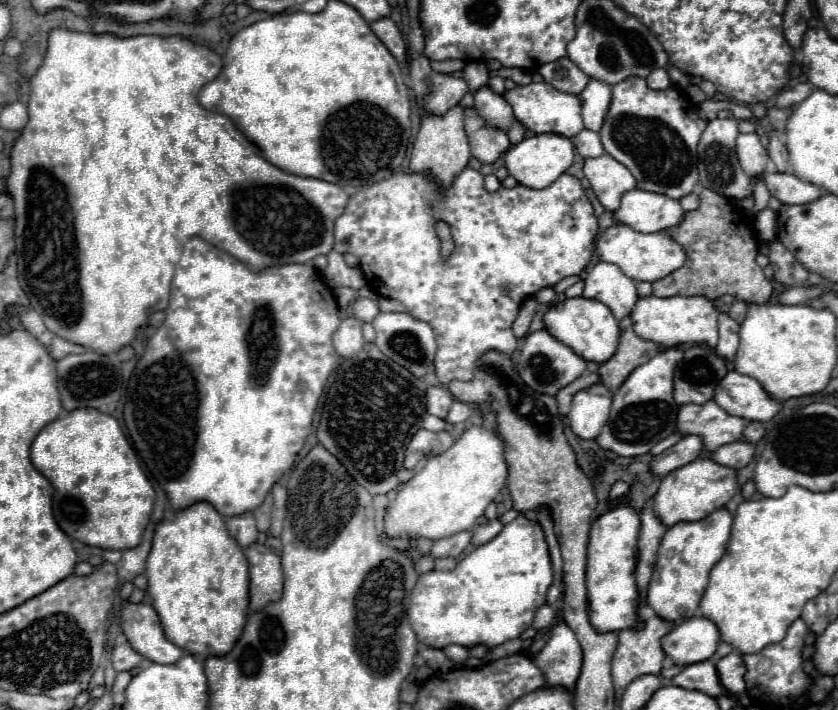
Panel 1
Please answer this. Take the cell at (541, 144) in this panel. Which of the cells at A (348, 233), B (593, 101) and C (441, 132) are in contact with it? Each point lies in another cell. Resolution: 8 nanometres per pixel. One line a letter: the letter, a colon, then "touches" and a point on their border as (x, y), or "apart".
A: touches (544, 186)
B: apart
C: apart

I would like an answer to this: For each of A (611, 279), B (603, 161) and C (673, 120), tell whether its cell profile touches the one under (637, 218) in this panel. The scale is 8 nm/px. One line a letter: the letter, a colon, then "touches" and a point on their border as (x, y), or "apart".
A: apart
B: touches (622, 196)
C: touches (658, 193)

